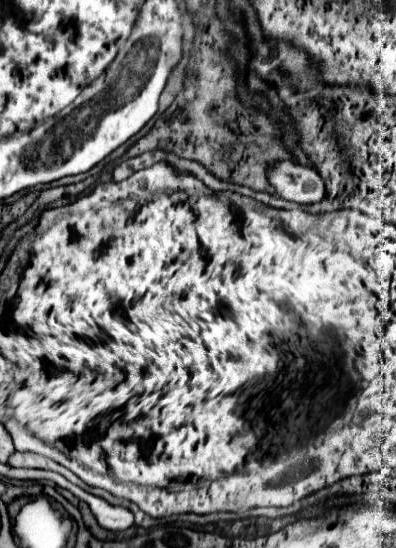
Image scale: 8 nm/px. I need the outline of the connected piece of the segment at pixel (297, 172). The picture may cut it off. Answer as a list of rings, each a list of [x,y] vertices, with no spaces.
[[[279,162],[273,164],[269,170],[271,186],[275,194],[283,200],[291,200],[297,204],[315,204],[327,198],[325,182],[313,168],[293,164],[293,162]]]

